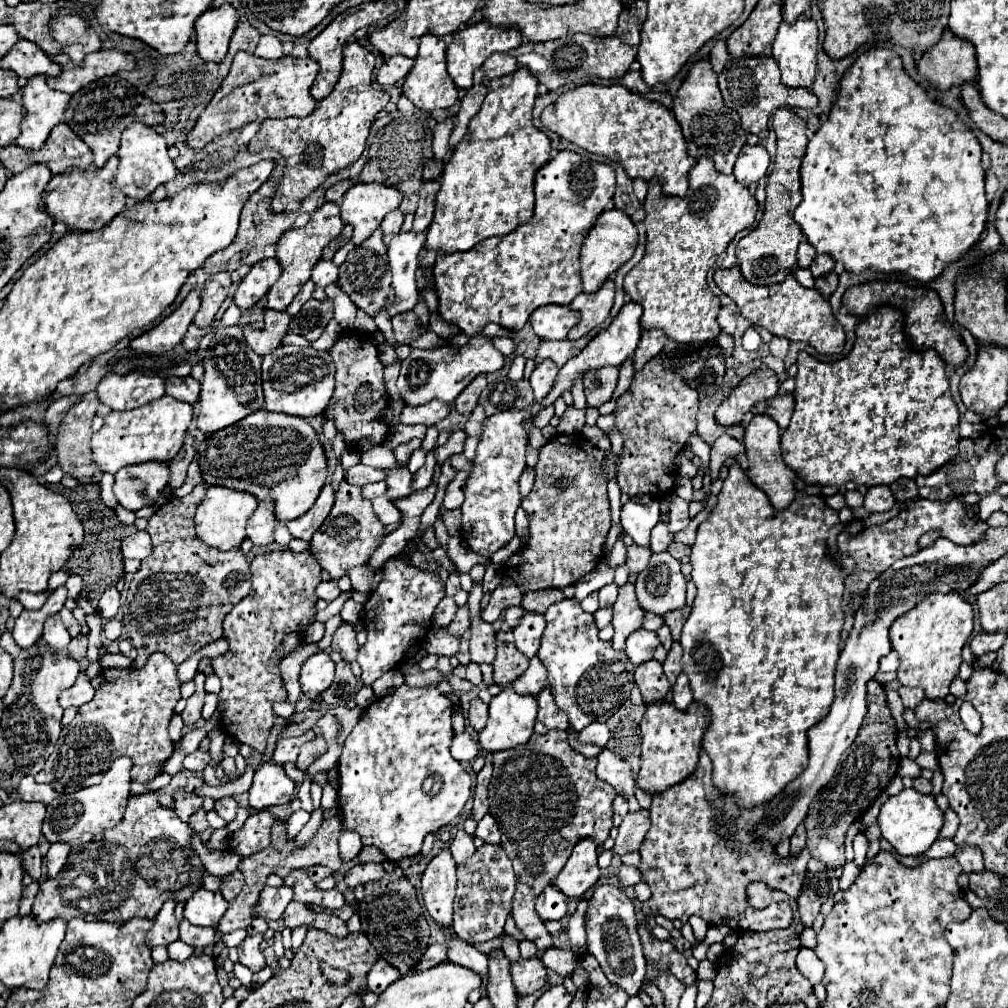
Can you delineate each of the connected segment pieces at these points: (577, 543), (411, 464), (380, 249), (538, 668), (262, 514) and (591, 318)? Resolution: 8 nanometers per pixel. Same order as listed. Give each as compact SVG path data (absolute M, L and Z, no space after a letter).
M558 434L540 448L540 462L536 466L536 482L528 496L522 498L522 508L530 516L530 540L504 564L504 572L524 592L558 588L564 590L576 584L580 576L592 572L602 562L602 544L610 530L610 506L606 492L606 478L600 476L606 454L590 444L582 434Z
M421 448L416 449L412 453L410 460L407 464L408 470L410 470L412 474L415 474L418 471L418 469L423 466L425 462L425 457L425 451L423 451Z
M378 228L364 244L356 246L348 254L346 262L342 264L342 278L338 280L338 284L342 284L342 290L350 296L350 300L358 308L362 308L366 314L374 318L388 302L390 282L392 282L392 272L390 272L388 258L386 258L386 244L382 242L382 230Z
M536 656L530 660L528 670L526 670L518 680L512 682L512 688L514 688L516 692L520 692L520 694L534 694L534 696L536 696L544 686L546 686L546 668L542 666L542 662L540 662Z
M260 500L258 508L250 516L246 524L246 534L256 546L270 546L274 542L274 502L272 500Z
M606 280L606 284L594 294L586 294L586 292L578 294L570 304L570 308L578 308L582 318L580 324L576 324L568 332L568 340L578 340L586 336L592 328L600 326L608 318L612 304L614 304L614 280Z

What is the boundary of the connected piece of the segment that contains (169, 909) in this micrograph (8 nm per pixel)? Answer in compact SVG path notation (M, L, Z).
M168 900L162 910L158 912L156 920L154 920L154 928L148 932L148 940L146 944L150 948L160 946L160 944L172 944L174 940L178 940L178 924L174 918L174 908L176 908L176 900Z

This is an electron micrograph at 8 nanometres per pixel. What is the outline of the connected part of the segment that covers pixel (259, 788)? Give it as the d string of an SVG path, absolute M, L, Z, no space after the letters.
M264 762L254 772L250 788L250 808L264 810L278 804L288 804L294 798L294 782L286 776L284 768L274 762Z

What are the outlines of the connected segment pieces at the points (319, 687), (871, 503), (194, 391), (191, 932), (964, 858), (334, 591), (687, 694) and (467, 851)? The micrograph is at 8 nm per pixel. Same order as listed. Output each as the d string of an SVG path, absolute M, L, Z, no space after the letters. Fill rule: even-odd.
M324 652L310 656L300 670L302 692L312 700L320 698L320 694L326 692L326 688L330 688L332 680L334 680L334 662Z
M872 486L864 498L864 508L868 512L888 512L894 504L896 500L888 486Z
M192 376L168 378L166 380L166 394L180 398L182 402L194 404L194 402L198 402L198 396L200 396L200 384Z
M186 918L180 922L180 940L194 946L194 948L204 948L214 940L216 930L214 928L200 928L190 924Z
M964 846L962 850L956 852L956 858L958 858L960 866L964 868L964 872L982 872L984 870L982 852L978 850L978 846Z
M336 580L320 582L318 588L316 588L316 594L318 594L318 598L322 598L322 600L326 600L326 602L332 602L332 600L336 600L336 598L340 596L340 588L338 588Z
M684 672L678 676L678 680L674 684L674 696L672 696L672 700L674 700L674 706L680 708L680 710L684 710L686 706L690 706L694 702L692 692L690 692L690 684L688 684L688 676Z
M458 830L456 836L450 840L450 852L456 862L464 862L466 858L470 858L474 854L474 850L476 850L474 836L466 834L464 830Z

